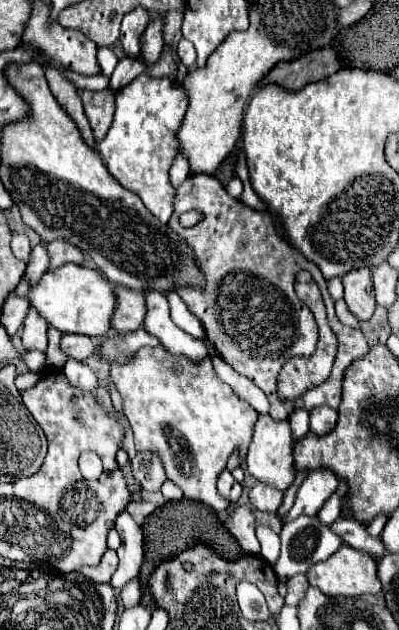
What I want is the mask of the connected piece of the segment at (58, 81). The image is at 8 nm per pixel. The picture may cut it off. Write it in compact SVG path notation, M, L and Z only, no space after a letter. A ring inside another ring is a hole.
M47 68L45 70L45 78L49 82L49 88L51 88L53 96L59 100L59 106L77 124L85 144L91 146L91 148L97 148L93 130L91 130L91 126L89 126L89 122L85 118L85 112L83 112L83 106L81 106L81 98L79 98L79 90L75 88L75 84L69 82L65 76L61 76L55 68Z

